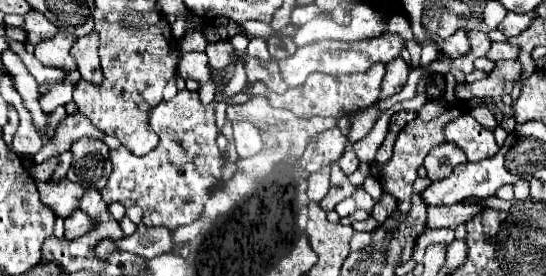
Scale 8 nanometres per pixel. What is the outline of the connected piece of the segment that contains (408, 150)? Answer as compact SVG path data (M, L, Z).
M454 108L454 110L450 110L450 112L446 112L446 114L438 116L438 118L434 118L434 120L430 120L430 122L422 122L422 120L414 118L412 122L408 122L408 124L400 130L400 134L398 134L398 138L396 138L396 144L394 144L394 150L392 150L392 158L390 158L390 160L384 164L384 168L382 168L382 182L384 182L384 190L390 192L390 194L398 200L398 208L400 208L402 212L408 212L408 210L410 210L412 184L414 184L414 180L416 180L416 176L418 176L418 168L422 166L426 154L428 154L434 146L438 146L438 144L444 142L442 124L446 124L446 120L452 120L454 116L460 116L460 114L462 114L462 112L460 112L458 108Z

